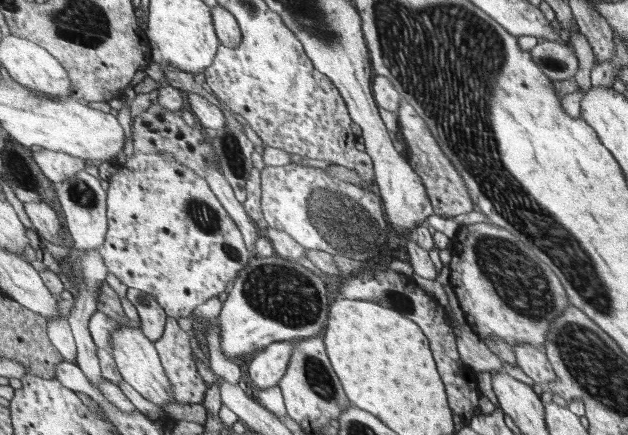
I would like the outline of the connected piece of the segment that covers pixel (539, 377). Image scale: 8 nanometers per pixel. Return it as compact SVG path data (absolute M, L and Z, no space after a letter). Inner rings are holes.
M520 342L514 349L519 368L533 381L546 387L549 382L557 380L554 366L543 348L537 348L528 342Z

